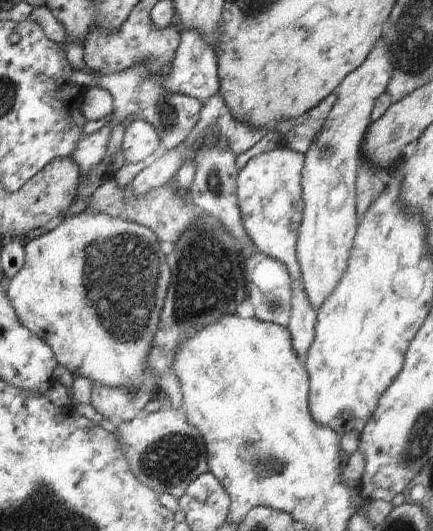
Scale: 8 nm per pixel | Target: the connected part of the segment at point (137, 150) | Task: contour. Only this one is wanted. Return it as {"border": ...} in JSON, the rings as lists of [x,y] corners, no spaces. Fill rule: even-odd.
{"border":[[[139,118],[126,128],[122,148],[128,164],[143,162],[159,147],[158,132],[147,121]]]}

